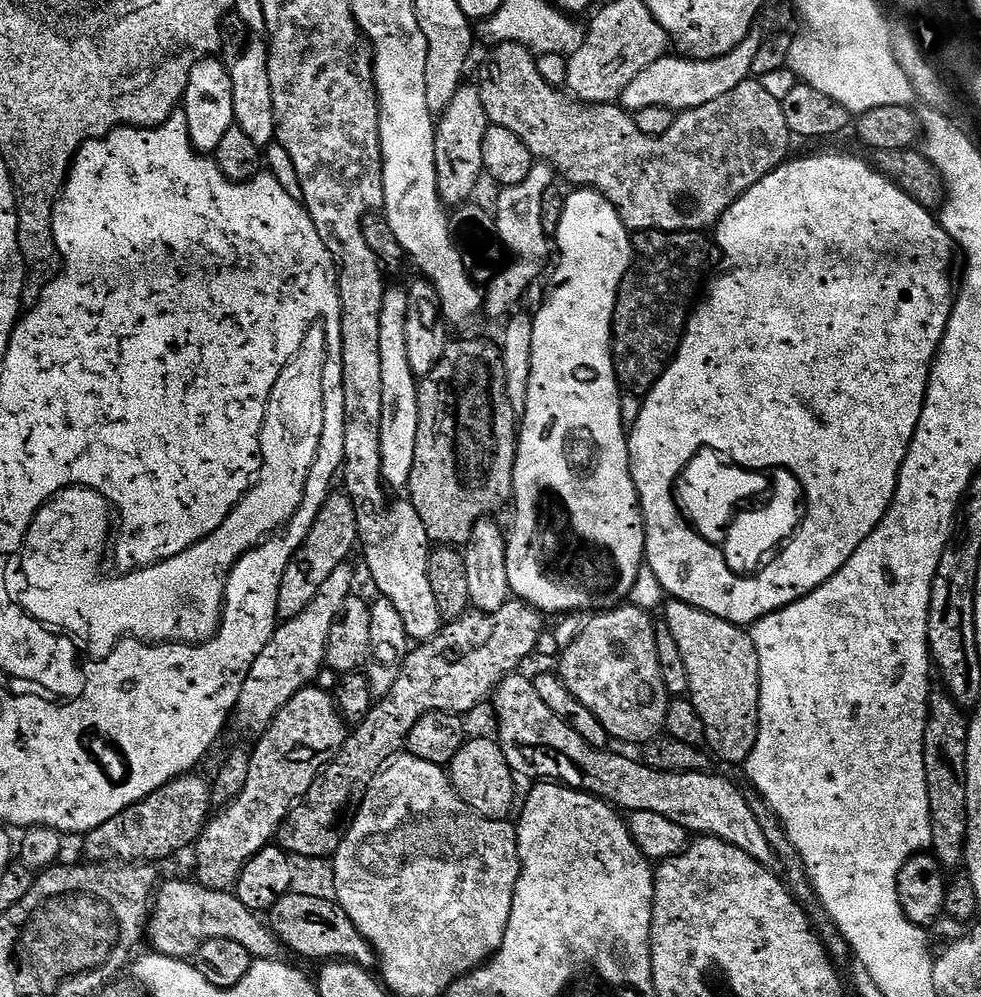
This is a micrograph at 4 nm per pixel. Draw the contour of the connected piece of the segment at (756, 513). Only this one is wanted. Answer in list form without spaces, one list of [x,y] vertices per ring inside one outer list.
[[[784,468],[775,469],[770,478],[776,484],[776,500],[772,500],[772,504],[768,504],[768,508],[764,508],[764,512],[760,512],[755,506],[749,507],[748,512],[737,511],[724,534],[722,564],[731,572],[755,573],[781,545],[791,541],[792,536],[789,534],[788,528],[792,528],[792,524],[796,524],[796,508],[800,508],[800,504],[796,504],[796,500],[800,500],[800,488],[796,488],[796,484],[792,484],[792,474],[786,474]]]

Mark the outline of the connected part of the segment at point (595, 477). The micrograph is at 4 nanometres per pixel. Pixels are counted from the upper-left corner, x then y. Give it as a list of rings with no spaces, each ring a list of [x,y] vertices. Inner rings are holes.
[[[592,188],[572,190],[568,197],[563,197],[562,211],[555,228],[554,248],[560,251],[560,265],[552,276],[553,288],[549,290],[544,305],[532,316],[534,346],[530,358],[528,397],[518,424],[518,462],[512,479],[514,506],[534,508],[536,488],[540,488],[540,484],[552,484],[552,488],[568,500],[576,528],[591,540],[612,548],[616,564],[620,564],[624,571],[624,588],[631,593],[642,567],[644,515],[632,477],[628,432],[622,422],[622,389],[616,383],[616,371],[612,365],[612,315],[620,281],[634,259],[632,236],[618,210],[614,210],[608,199]]]

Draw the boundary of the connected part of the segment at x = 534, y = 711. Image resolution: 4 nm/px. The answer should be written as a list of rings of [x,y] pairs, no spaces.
[[[513,674],[506,676],[503,682],[494,690],[496,700],[496,724],[500,727],[498,743],[502,754],[506,754],[506,762],[511,766],[517,777],[533,776],[536,782],[559,782],[570,788],[579,788],[581,792],[588,792],[592,796],[599,796],[601,800],[625,813],[649,812],[650,814],[662,814],[662,818],[670,818],[670,822],[678,822],[690,834],[700,836],[716,836],[722,842],[730,842],[730,846],[738,846],[754,858],[762,866],[775,869],[778,861],[770,842],[766,842],[766,834],[762,826],[758,826],[758,818],[754,818],[752,800],[740,793],[736,784],[731,784],[724,776],[715,776],[712,770],[706,772],[664,772],[660,768],[652,768],[647,762],[640,764],[623,756],[620,752],[605,750],[590,746],[572,729],[571,724],[562,722],[542,698],[538,698],[538,690],[534,690],[532,680],[529,677]]]

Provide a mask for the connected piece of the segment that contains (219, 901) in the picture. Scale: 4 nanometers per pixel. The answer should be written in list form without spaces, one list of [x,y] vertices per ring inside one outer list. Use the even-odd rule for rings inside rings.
[[[165,879],[154,897],[152,915],[148,917],[146,940],[151,951],[170,958],[188,960],[206,942],[226,938],[238,942],[257,960],[279,960],[282,956],[280,939],[259,915],[238,902],[235,891],[206,888],[199,882]]]

